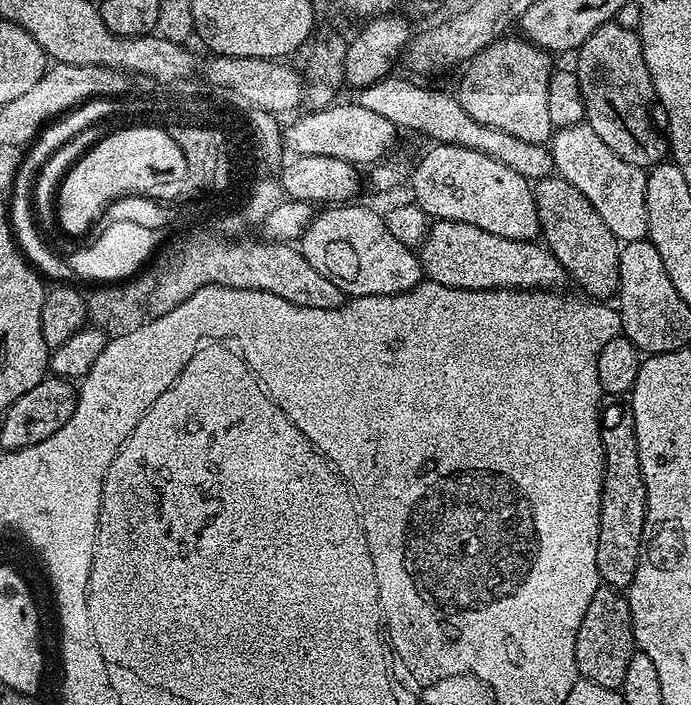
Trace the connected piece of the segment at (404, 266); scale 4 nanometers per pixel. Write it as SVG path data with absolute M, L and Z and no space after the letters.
M349 202L339 206L328 206L317 211L312 220L306 226L306 230L300 235L298 241L300 253L322 274L330 278L338 290L342 290L345 297L357 296L389 296L395 292L409 292L422 280L422 269L417 253L411 247L398 242L394 234L386 226L381 213L372 208L363 208L360 202Z

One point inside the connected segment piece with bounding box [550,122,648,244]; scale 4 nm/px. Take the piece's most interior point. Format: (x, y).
(617, 190)

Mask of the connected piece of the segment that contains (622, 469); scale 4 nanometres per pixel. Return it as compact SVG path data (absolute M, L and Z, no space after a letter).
M605 395L600 402L600 437L604 447L604 485L598 526L596 565L607 587L626 590L634 582L644 546L644 519L648 491L638 458L638 438L634 430L632 405L627 399Z

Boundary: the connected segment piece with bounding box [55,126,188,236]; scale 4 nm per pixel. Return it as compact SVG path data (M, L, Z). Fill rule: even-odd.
M127 126L121 132L109 131L101 141L93 146L64 176L59 193L55 198L55 219L58 227L72 236L80 236L89 231L112 203L123 196L149 196L164 192L167 188L183 185L188 177L186 158L178 150L178 142L163 128L134 128Z

